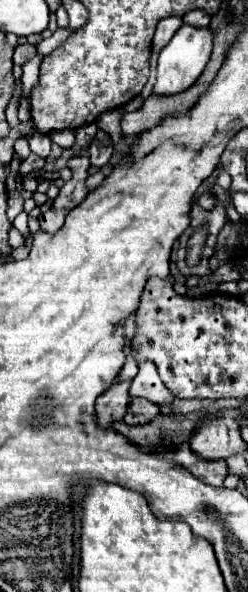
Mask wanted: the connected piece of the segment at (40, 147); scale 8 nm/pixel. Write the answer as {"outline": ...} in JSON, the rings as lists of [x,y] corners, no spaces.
{"outline":[[[33,134],[29,138],[29,146],[31,146],[31,152],[41,156],[41,158],[47,158],[49,152],[51,152],[51,138],[49,136],[41,136],[41,134]]]}

